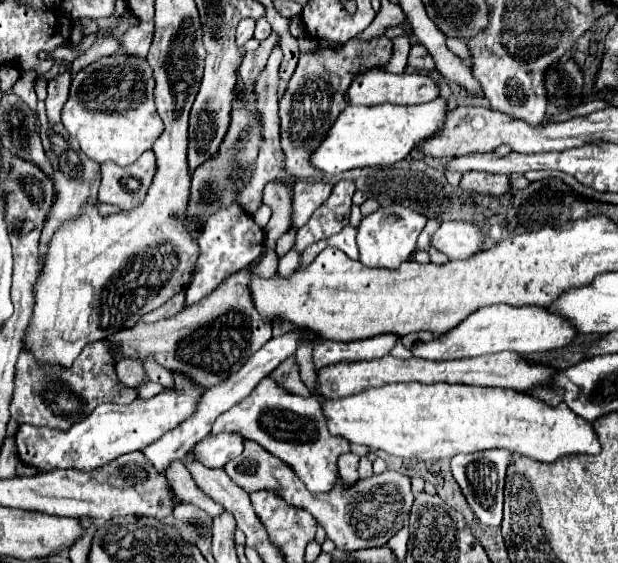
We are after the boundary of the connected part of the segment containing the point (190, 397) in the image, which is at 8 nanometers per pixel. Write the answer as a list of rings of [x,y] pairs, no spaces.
[[[176,373],[176,389],[164,391],[152,399],[136,399],[130,405],[104,403],[98,405],[90,417],[74,423],[68,431],[56,431],[48,427],[32,427],[20,425],[16,439],[18,457],[26,461],[26,465],[36,467],[38,471],[54,471],[54,469],[78,469],[78,471],[94,471],[110,461],[118,459],[124,453],[140,451],[144,445],[160,439],[166,431],[174,429],[184,417],[192,415],[202,391],[192,385],[192,381],[180,373]]]

